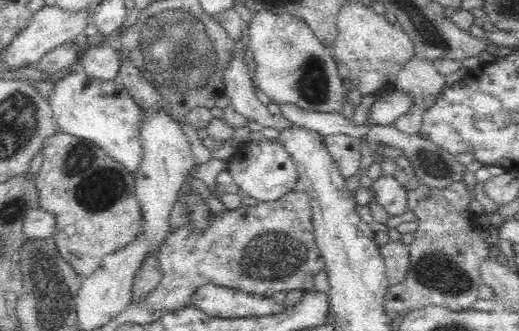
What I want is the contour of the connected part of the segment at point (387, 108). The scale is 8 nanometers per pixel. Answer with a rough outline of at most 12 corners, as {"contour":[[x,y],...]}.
{"contour":[[394,91],[376,99],[369,118],[392,125],[410,110],[414,97]]}

